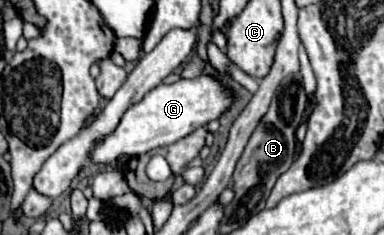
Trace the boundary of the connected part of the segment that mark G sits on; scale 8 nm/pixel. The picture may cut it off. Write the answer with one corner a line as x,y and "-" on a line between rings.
200,74
196,78
182,78
174,84
160,84
150,90
142,102
130,106
122,116
118,128
106,136
100,144
96,144
92,152
92,162
104,162
114,168
122,168
116,164
116,158
122,154
140,156
158,146
168,146
188,136
196,128
206,126
212,120
218,120
222,114
230,110
236,94
230,86
226,86
216,74

